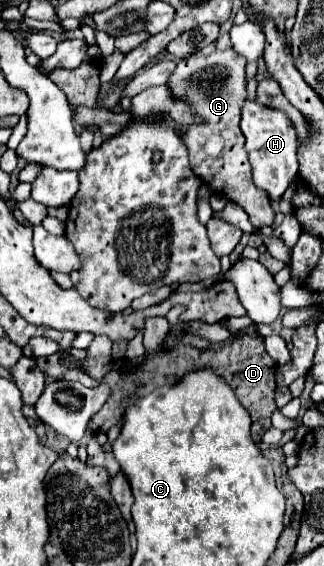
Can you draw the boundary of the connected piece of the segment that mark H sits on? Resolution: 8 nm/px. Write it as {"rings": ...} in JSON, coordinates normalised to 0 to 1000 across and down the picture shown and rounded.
{"rings":[[[753,182],[747,193],[747,235],[759,239],[759,267],[778,288],[778,316],[784,327],[827,341],[840,355],[864,352],[877,337],[895,330],[907,313],[920,309],[920,281],[914,281],[914,231],[901,224],[901,214],[883,207],[883,200],[858,193],[827,193],[802,182]]]}

